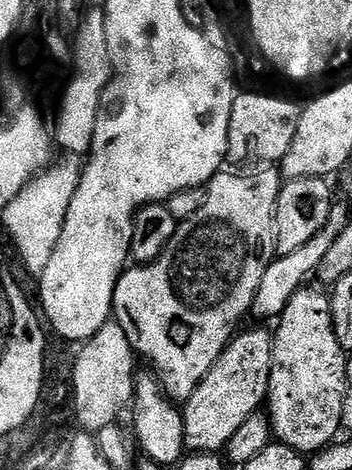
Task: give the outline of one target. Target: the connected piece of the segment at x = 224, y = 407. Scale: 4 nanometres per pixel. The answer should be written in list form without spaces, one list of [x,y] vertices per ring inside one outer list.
[[[257,324],[254,330],[242,329],[234,336],[219,360],[211,364],[211,372],[203,376],[199,388],[183,403],[185,415],[182,418],[180,415],[179,426],[185,429],[185,442],[190,451],[199,454],[224,451],[247,416],[258,413],[266,405],[273,367],[273,336],[261,326],[264,325]]]

